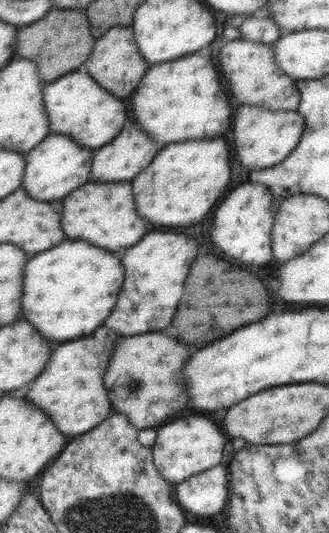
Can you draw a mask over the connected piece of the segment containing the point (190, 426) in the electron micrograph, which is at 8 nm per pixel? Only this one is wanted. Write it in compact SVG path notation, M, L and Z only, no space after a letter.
M192 415L192 417L178 419L174 423L167 421L157 427L157 439L152 447L154 463L162 477L174 485L182 483L192 475L220 464L227 439L224 431L208 417Z

